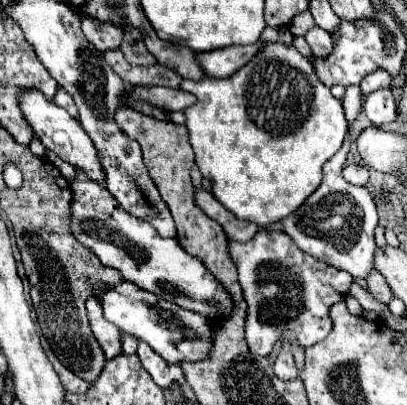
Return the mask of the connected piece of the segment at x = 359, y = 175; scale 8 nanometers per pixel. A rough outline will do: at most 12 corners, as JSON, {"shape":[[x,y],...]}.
{"shape":[[345,166],[343,178],[349,184],[365,186],[369,170]]}

